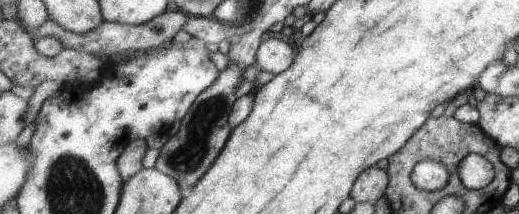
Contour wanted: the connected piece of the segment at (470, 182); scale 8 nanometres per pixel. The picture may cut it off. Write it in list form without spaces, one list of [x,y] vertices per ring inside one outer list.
[[[471,153],[459,164],[461,182],[468,190],[489,186],[496,176],[494,166],[485,157]]]

